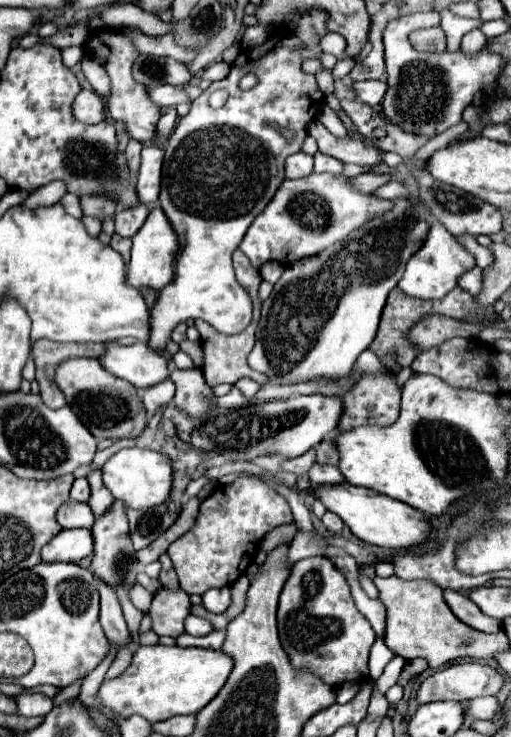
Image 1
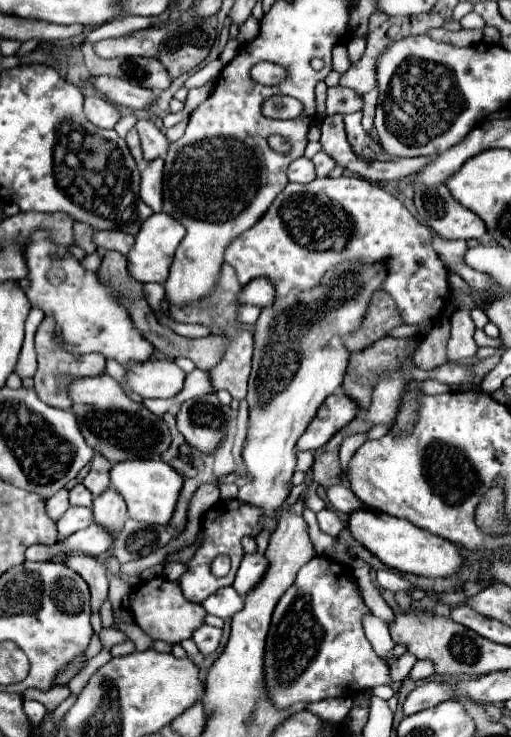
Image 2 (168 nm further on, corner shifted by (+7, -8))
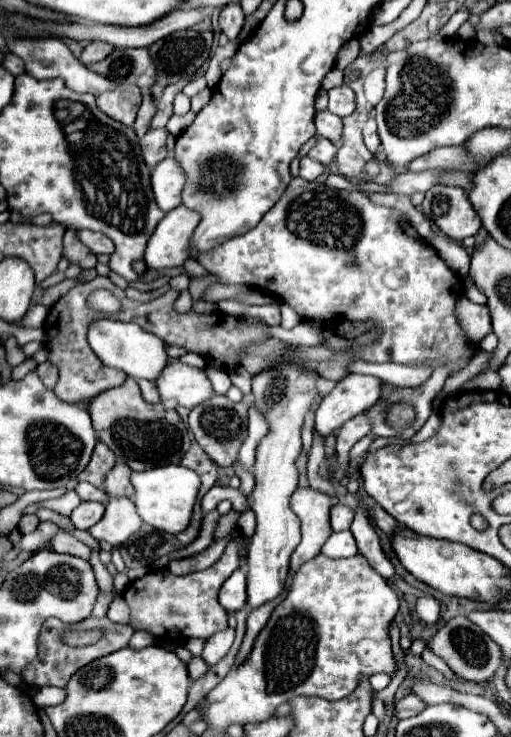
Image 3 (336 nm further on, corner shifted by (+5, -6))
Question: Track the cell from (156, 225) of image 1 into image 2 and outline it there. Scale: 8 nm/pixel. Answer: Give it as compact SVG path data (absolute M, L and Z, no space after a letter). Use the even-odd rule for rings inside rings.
M159 212L159 214L153 214L151 218L147 218L147 222L143 222L137 238L135 238L135 246L133 250L129 252L127 256L127 262L129 262L129 274L137 280L137 282L159 282L163 284L169 276L169 266L173 262L173 256L175 256L175 250L179 246L179 242L183 240L185 236L185 226L173 218L171 214L167 212Z

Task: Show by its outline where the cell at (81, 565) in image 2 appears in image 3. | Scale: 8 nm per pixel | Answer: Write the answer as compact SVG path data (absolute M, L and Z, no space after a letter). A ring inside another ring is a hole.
M59 532L53 540L51 540L51 548L55 552L61 552L61 554L69 554L69 556L77 556L77 558L83 558L83 560L91 560L91 548L85 546L83 542L75 540L73 536L65 534L65 532Z

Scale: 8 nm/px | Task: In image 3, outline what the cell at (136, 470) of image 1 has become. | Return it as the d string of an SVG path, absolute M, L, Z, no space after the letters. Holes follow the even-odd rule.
M175 464L157 466L143 472L131 472L131 484L135 488L133 502L143 522L169 534L177 534L185 530L185 526L191 520L191 510L193 510L197 490L199 490L199 476L193 470L175 466Z

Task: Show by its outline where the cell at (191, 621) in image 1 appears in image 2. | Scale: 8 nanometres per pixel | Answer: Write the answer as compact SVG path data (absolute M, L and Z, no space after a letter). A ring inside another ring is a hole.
M205 624L205 626L201 626L201 628L195 630L193 640L195 640L195 644L199 646L199 652L201 652L203 656L209 656L209 654L213 654L213 652L219 648L221 636L223 636L223 630Z

